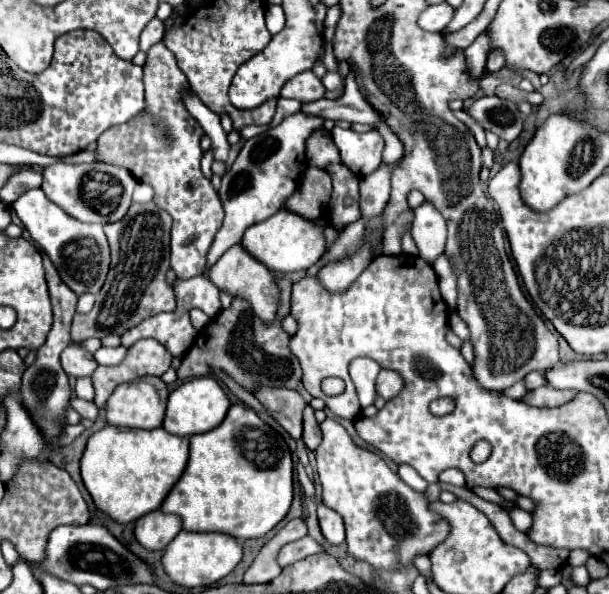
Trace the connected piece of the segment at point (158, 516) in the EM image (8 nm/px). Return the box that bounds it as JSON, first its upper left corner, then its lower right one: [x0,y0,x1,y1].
[134,510,182,550]

